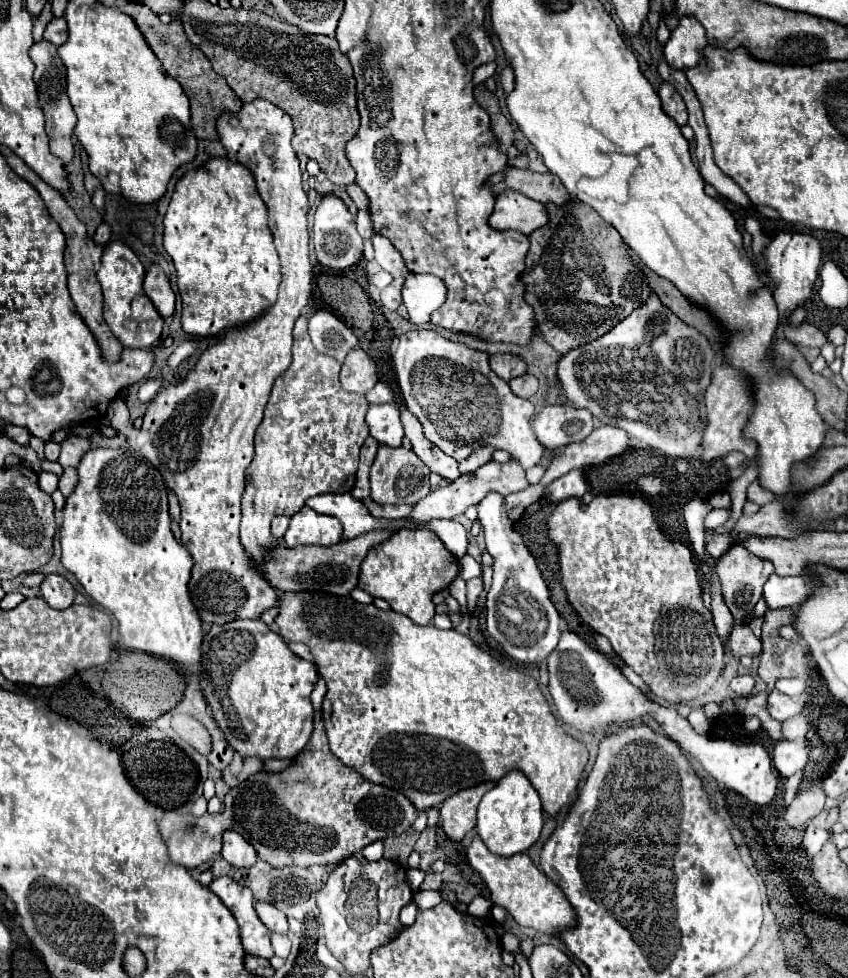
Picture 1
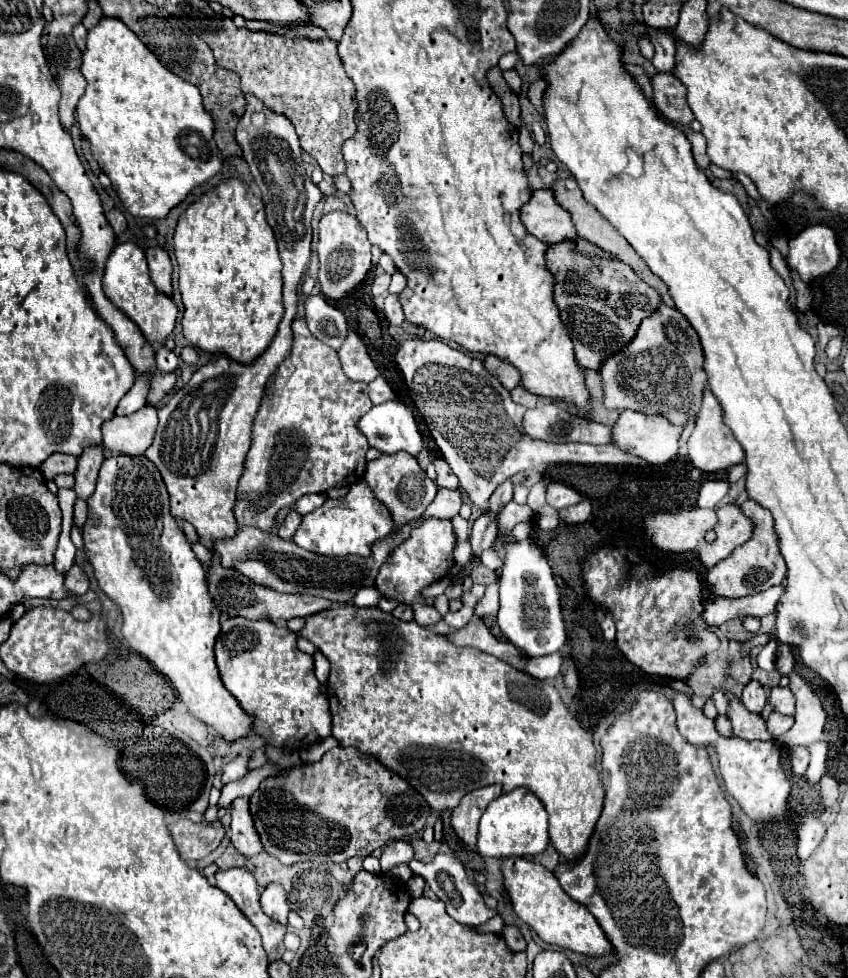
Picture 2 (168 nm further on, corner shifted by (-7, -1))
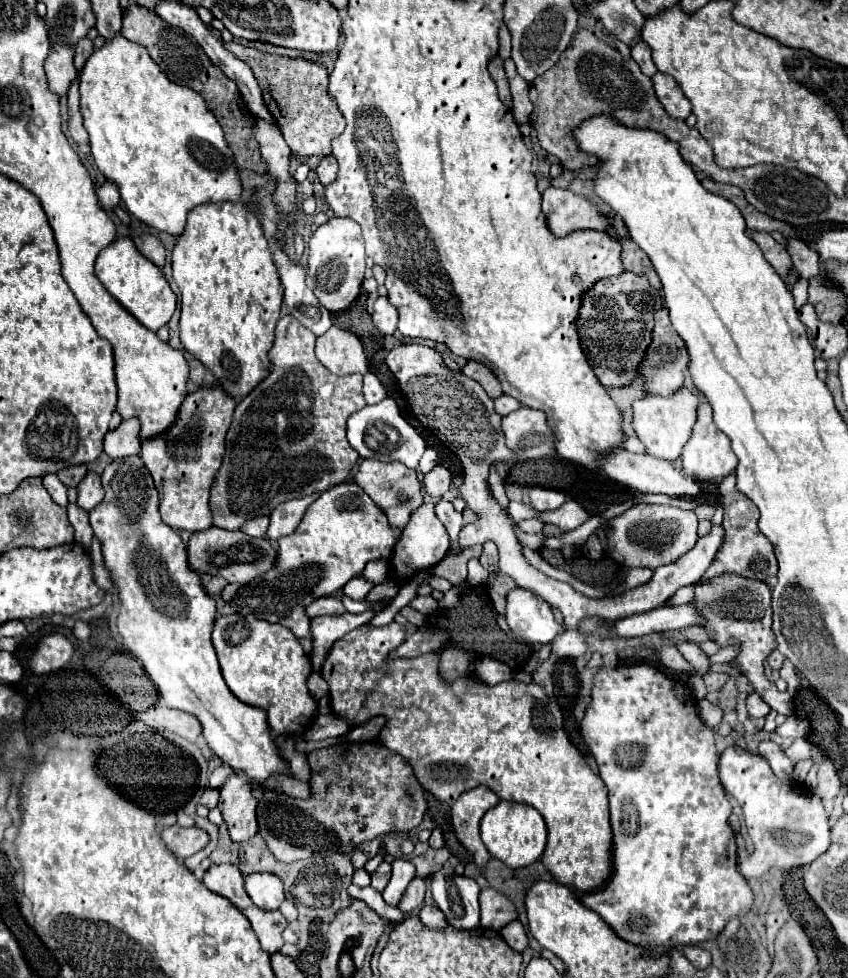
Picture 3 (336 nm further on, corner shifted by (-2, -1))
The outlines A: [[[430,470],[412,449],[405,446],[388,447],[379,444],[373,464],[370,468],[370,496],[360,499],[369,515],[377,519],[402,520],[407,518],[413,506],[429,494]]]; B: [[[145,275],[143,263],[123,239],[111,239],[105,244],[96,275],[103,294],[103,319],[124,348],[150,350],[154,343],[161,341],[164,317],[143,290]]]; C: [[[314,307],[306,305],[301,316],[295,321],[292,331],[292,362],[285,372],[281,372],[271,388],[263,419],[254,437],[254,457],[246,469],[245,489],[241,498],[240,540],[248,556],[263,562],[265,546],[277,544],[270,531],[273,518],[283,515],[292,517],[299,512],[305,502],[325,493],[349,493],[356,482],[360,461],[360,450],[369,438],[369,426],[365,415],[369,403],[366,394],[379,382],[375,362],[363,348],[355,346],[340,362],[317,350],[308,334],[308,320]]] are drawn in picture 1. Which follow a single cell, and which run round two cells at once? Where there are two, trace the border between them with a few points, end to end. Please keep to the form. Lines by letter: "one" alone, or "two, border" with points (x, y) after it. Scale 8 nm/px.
A: two, border (369, 497), (379, 503), (410, 504), (412, 506)
B: one
C: two, border (342, 362), (339, 369), (339, 382), (341, 386), (347, 390), (365, 394)

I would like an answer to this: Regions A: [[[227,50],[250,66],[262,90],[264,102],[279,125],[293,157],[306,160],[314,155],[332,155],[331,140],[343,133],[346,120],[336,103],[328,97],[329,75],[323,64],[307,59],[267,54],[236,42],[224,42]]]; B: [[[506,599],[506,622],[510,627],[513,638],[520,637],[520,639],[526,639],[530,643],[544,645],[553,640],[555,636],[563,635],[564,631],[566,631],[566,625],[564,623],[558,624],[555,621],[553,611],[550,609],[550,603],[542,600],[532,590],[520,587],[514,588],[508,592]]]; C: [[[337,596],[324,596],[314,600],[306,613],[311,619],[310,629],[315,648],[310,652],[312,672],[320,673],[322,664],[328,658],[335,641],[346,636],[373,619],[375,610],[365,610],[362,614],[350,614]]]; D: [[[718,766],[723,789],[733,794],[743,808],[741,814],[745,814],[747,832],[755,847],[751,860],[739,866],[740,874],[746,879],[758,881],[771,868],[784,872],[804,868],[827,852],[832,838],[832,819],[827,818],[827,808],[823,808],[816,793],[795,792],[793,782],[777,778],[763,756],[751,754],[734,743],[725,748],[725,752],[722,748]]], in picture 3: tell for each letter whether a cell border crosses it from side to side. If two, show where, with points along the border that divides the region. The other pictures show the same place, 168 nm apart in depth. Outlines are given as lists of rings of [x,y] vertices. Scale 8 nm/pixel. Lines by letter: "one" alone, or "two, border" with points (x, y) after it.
A: one
B: one
C: two, border (346, 611), (337, 615), (319, 615), (311, 619)
D: one

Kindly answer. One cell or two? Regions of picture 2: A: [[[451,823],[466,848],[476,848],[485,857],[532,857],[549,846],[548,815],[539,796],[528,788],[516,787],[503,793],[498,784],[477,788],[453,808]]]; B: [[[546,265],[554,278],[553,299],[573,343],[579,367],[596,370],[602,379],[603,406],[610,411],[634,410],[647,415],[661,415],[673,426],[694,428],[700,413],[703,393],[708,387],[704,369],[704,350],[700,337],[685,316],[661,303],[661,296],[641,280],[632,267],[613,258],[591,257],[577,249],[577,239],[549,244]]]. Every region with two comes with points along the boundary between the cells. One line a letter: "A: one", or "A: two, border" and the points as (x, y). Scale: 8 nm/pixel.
A: two, border (502, 794), (496, 797), (479, 817), (476, 847)
B: two, border (661, 303), (639, 322), (632, 337), (618, 350), (610, 354), (600, 364), (597, 371)

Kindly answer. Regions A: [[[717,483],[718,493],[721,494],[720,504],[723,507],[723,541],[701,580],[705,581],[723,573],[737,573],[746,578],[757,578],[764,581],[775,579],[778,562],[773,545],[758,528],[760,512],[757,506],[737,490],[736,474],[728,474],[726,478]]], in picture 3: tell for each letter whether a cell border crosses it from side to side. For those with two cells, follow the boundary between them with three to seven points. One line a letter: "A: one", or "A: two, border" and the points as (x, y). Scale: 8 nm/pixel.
A: one

